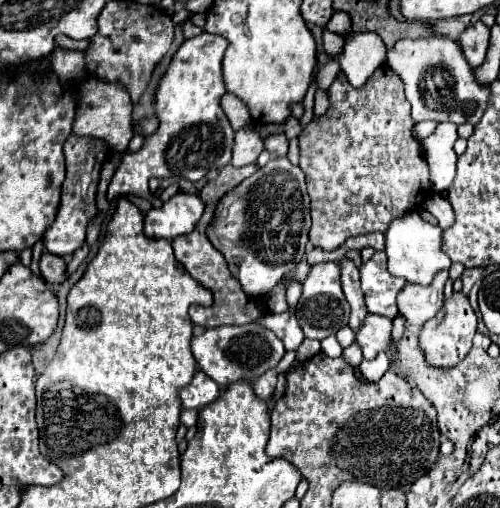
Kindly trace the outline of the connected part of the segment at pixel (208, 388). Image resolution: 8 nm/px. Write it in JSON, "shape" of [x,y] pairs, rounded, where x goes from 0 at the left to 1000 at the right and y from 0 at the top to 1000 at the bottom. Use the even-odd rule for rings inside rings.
{"shape":[[[404,728],[392,732],[388,748],[360,772],[364,803],[408,803],[440,780],[436,756],[412,740]]]}

